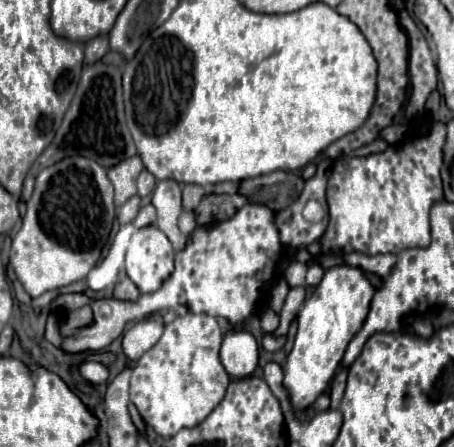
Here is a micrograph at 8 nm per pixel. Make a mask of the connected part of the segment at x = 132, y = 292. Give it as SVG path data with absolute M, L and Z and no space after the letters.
M122 270L118 274L118 282L116 282L116 288L114 288L114 296L118 300L136 300L140 296L140 290L136 288L136 284L126 276L126 272Z

